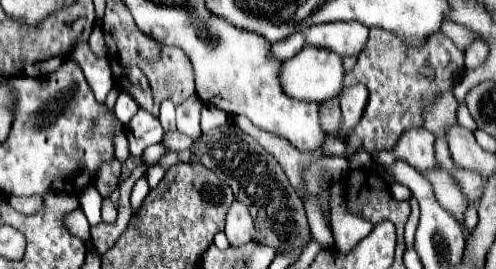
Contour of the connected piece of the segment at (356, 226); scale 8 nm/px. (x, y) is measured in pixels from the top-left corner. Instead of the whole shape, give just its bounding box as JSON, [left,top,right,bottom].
[330,182,372,252]

